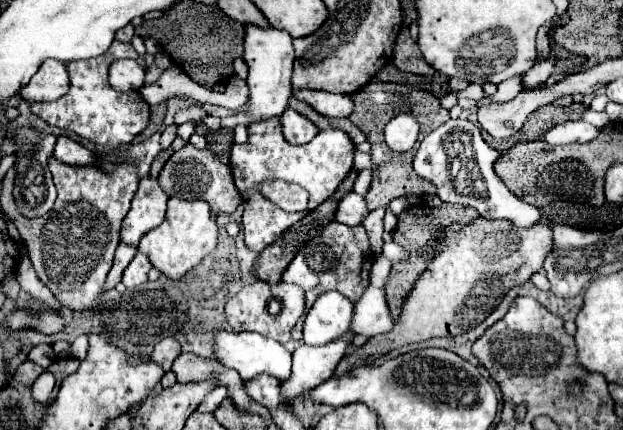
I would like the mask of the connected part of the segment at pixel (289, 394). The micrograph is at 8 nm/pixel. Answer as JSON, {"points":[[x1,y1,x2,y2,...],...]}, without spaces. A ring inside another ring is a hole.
{"points":[[348,330,344,336,336,338,336,342,328,342,324,346,302,344,296,348,292,354,292,376,282,382,286,402,292,402,304,394,304,390,310,390,320,382,332,378,346,348,352,344,352,338,354,332]]}

